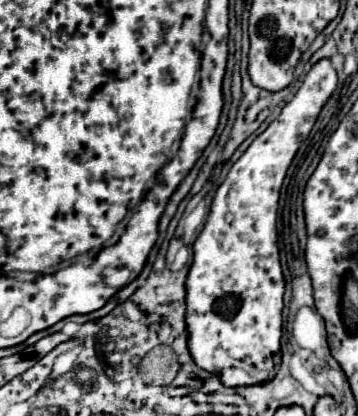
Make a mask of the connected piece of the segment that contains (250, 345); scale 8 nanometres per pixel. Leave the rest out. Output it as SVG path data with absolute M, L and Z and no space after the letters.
M317 61L281 115L229 169L215 193L207 223L193 243L193 263L185 279L187 345L193 361L219 375L225 387L259 385L271 381L279 371L285 291L275 231L279 189L301 141L309 135L335 87L337 73L331 61Z

